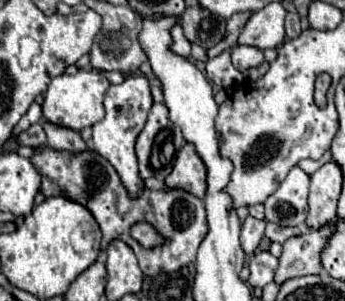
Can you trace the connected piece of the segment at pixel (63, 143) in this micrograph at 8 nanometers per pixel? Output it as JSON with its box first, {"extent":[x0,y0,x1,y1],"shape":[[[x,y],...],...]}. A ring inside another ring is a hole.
{"extent":[43,123,89,153],"shape":[[[43,123],[43,129],[47,133],[47,147],[57,149],[57,151],[67,151],[67,153],[83,153],[89,151],[87,143],[81,139],[77,131],[57,127],[51,123]]]}

